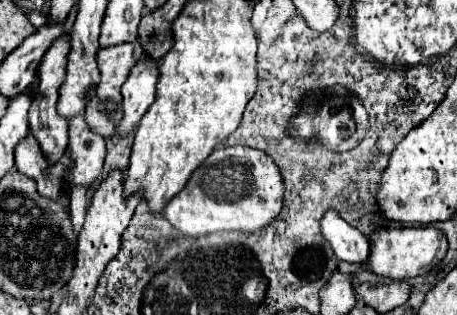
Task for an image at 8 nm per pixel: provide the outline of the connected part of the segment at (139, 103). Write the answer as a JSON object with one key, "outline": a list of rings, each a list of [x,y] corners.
{"outline":[[[143,56],[131,70],[127,82],[121,88],[123,94],[123,122],[117,128],[117,134],[125,136],[135,130],[141,116],[147,112],[151,102],[155,100],[155,84],[159,80],[159,62]]]}

